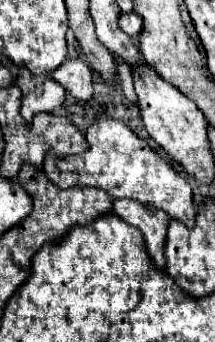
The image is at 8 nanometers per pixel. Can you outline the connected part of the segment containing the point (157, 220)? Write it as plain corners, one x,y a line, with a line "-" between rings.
129,198
113,200
113,212
121,216
127,224
139,228
145,236
147,252
159,270
165,270
165,234
169,216
163,210
153,210
153,206
141,206

